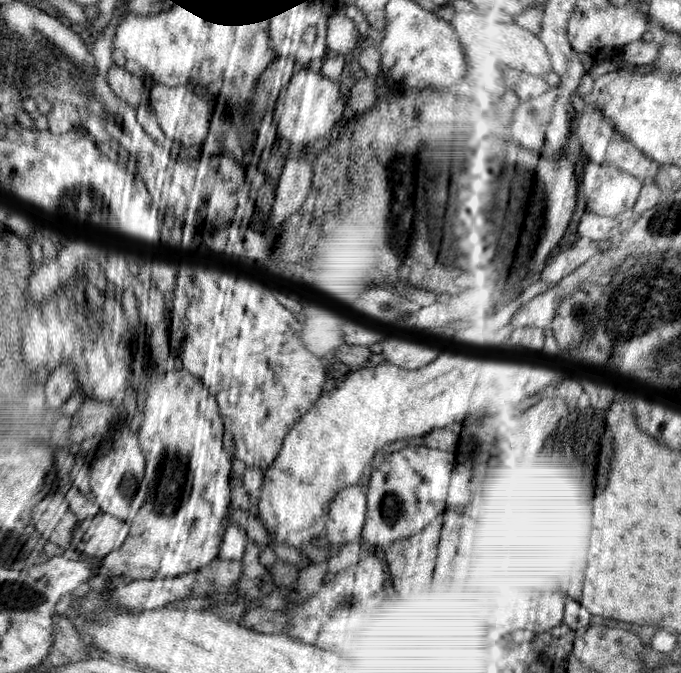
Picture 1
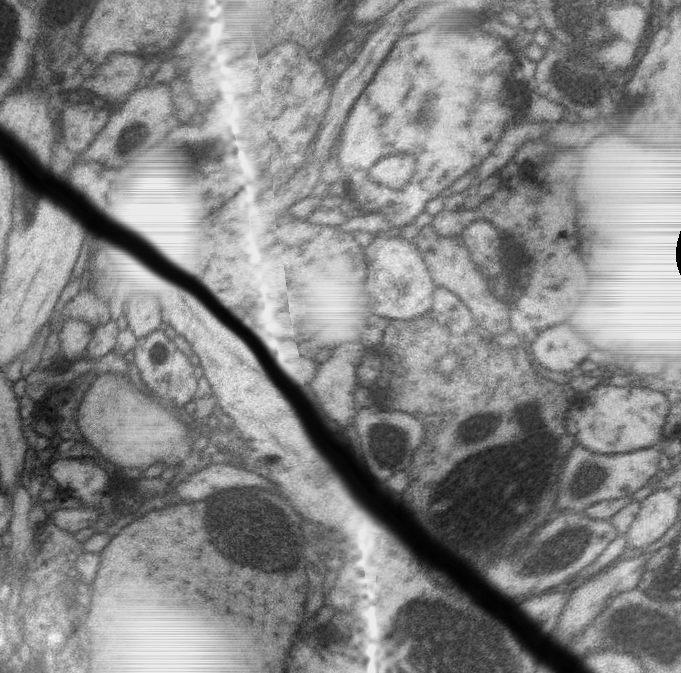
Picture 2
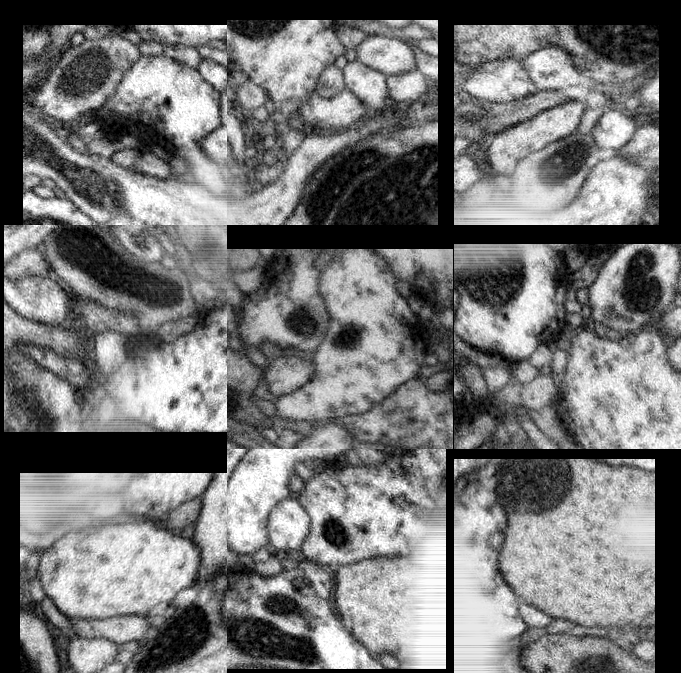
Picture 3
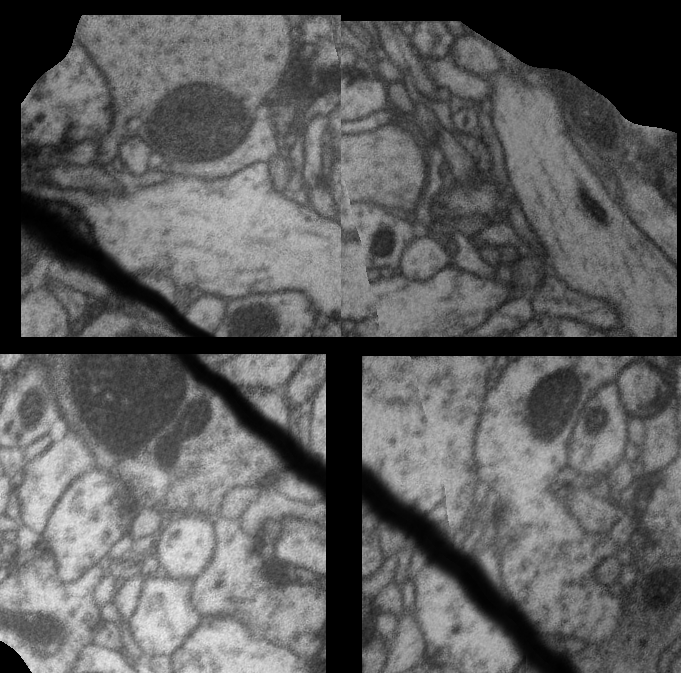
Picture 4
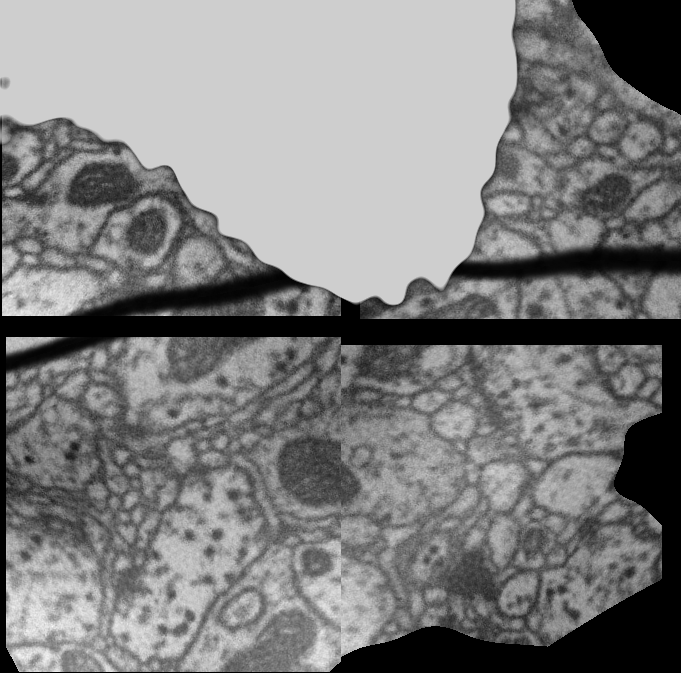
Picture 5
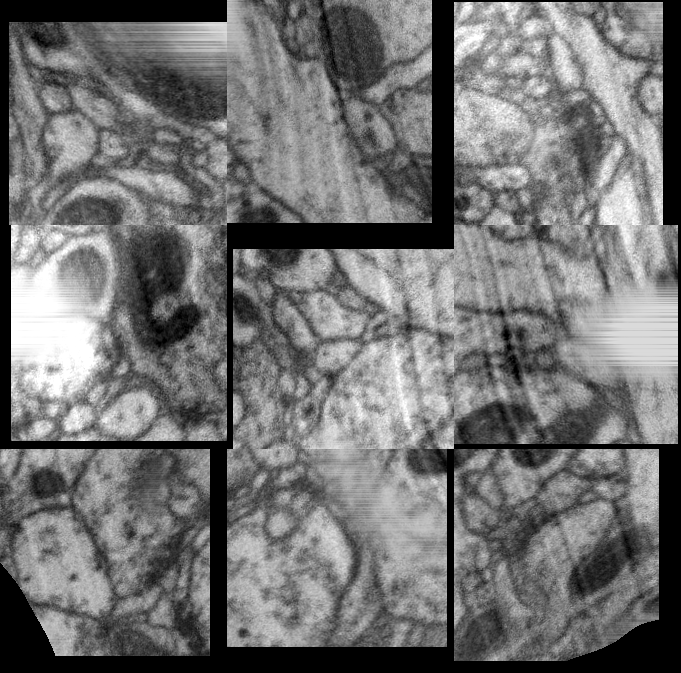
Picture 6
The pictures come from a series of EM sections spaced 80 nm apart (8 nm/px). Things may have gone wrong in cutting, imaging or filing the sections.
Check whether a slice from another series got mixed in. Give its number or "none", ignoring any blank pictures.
5

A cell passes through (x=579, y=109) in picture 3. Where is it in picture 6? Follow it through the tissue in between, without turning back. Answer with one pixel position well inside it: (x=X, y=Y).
(x=325, y=315)

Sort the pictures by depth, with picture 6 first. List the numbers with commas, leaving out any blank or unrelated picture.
6, 2, 4, 1, 3

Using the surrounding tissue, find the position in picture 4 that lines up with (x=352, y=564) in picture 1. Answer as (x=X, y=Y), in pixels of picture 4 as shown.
(x=442, y=228)

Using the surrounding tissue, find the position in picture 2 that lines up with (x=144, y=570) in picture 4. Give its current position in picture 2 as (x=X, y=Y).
(x=602, y=353)

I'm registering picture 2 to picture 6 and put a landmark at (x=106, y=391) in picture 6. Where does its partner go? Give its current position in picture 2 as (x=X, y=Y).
(x=585, y=381)

